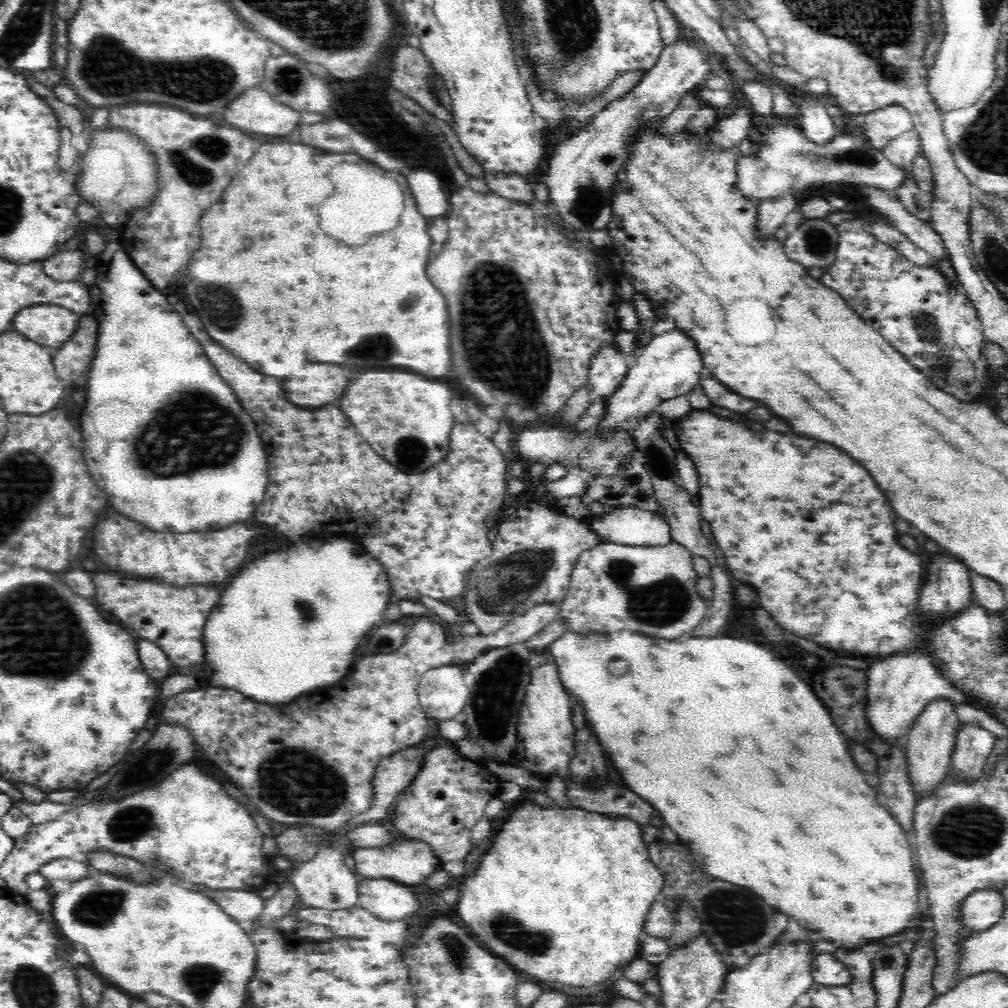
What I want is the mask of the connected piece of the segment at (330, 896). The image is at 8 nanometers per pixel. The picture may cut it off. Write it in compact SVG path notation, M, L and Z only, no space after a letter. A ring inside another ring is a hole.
M322 848L316 856L301 865L290 874L290 881L295 886L302 902L311 908L340 910L358 907L358 885L360 878L348 866L344 865L344 858L352 854L351 848Z

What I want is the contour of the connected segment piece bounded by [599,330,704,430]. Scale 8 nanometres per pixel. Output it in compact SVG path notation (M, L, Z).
M681 330L660 332L651 337L638 357L632 362L625 379L620 383L614 394L607 397L608 414L599 423L599 427L623 427L629 430L646 415L656 410L663 401L677 396L687 395L700 380L700 372L704 368L696 345Z

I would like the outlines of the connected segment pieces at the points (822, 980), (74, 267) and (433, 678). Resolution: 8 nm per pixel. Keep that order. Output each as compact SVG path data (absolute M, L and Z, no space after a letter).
M823 953L814 956L812 964L813 982L822 986L846 986L854 984L854 978L842 963L832 955Z
M78 250L62 251L43 259L44 272L57 281L78 281L85 266L85 254Z
M439 666L424 674L417 683L418 696L428 719L454 719L463 710L468 702L469 688L462 678L462 668L458 666Z

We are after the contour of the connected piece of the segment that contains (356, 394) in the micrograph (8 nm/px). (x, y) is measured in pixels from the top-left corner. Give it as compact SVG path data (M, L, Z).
M364 370L346 388L340 408L354 429L401 471L425 471L445 458L456 419L450 411L452 392L446 384L398 370Z

